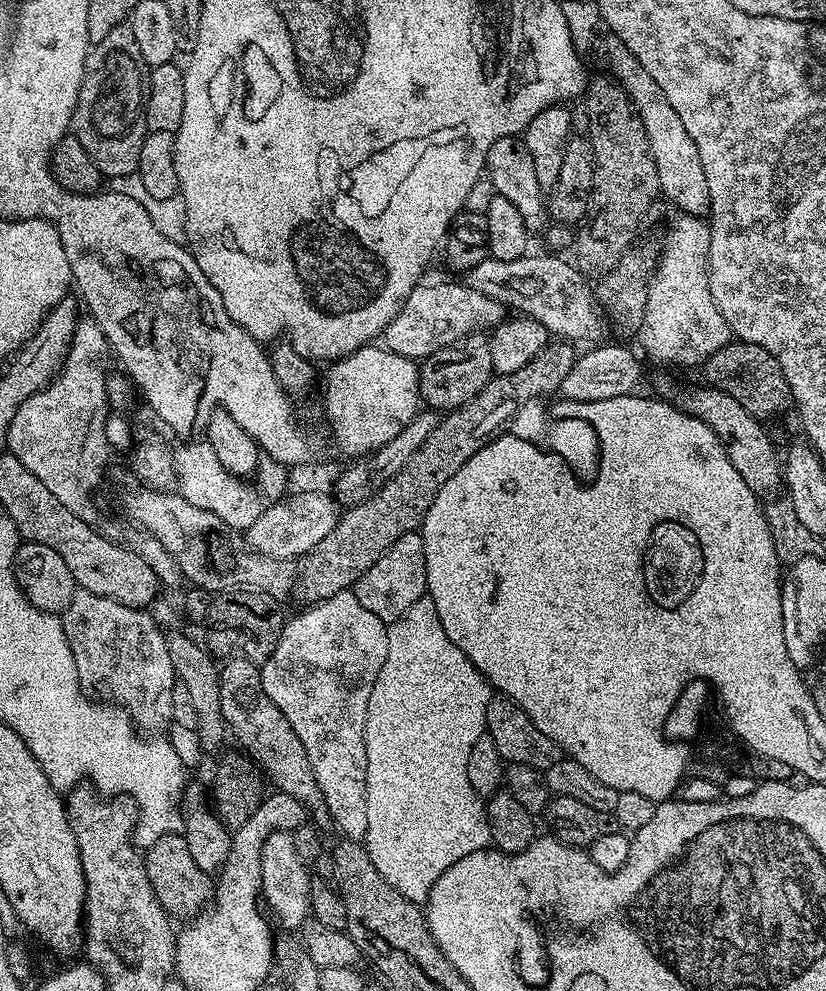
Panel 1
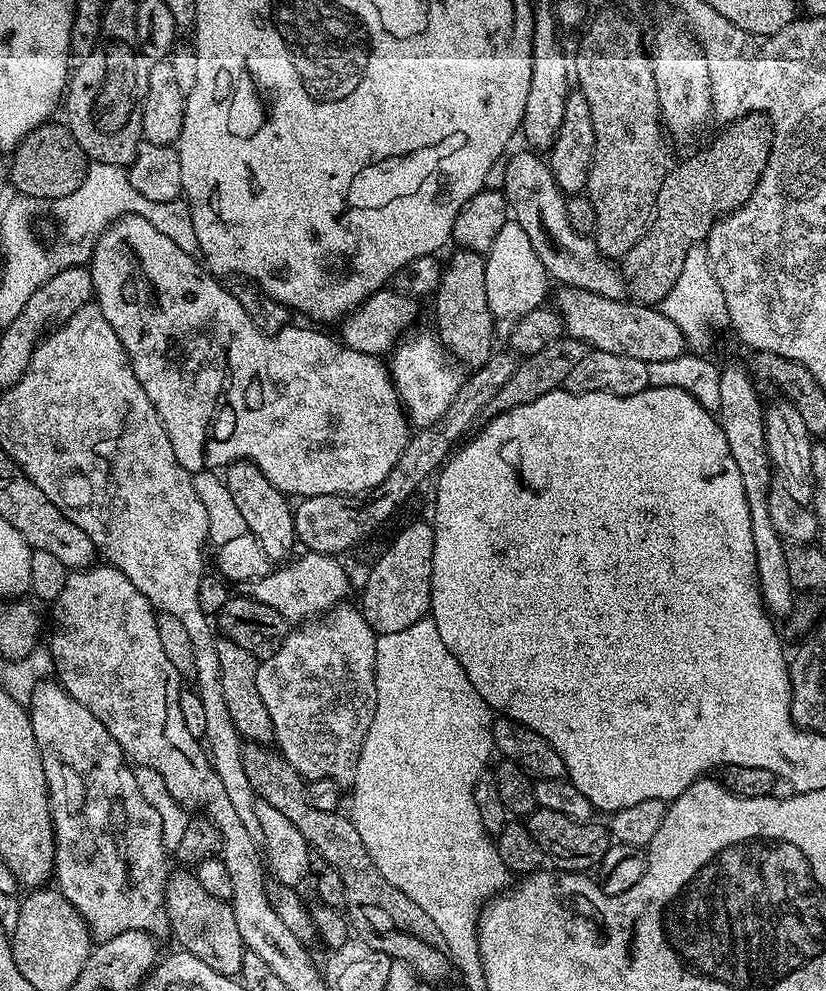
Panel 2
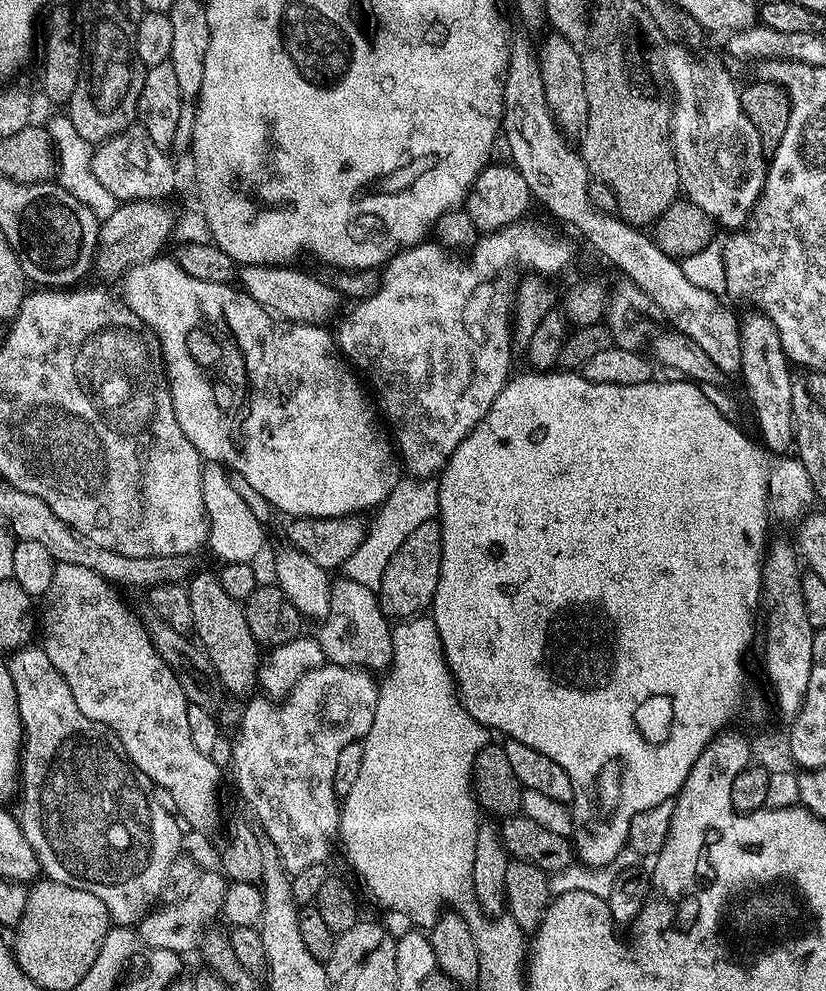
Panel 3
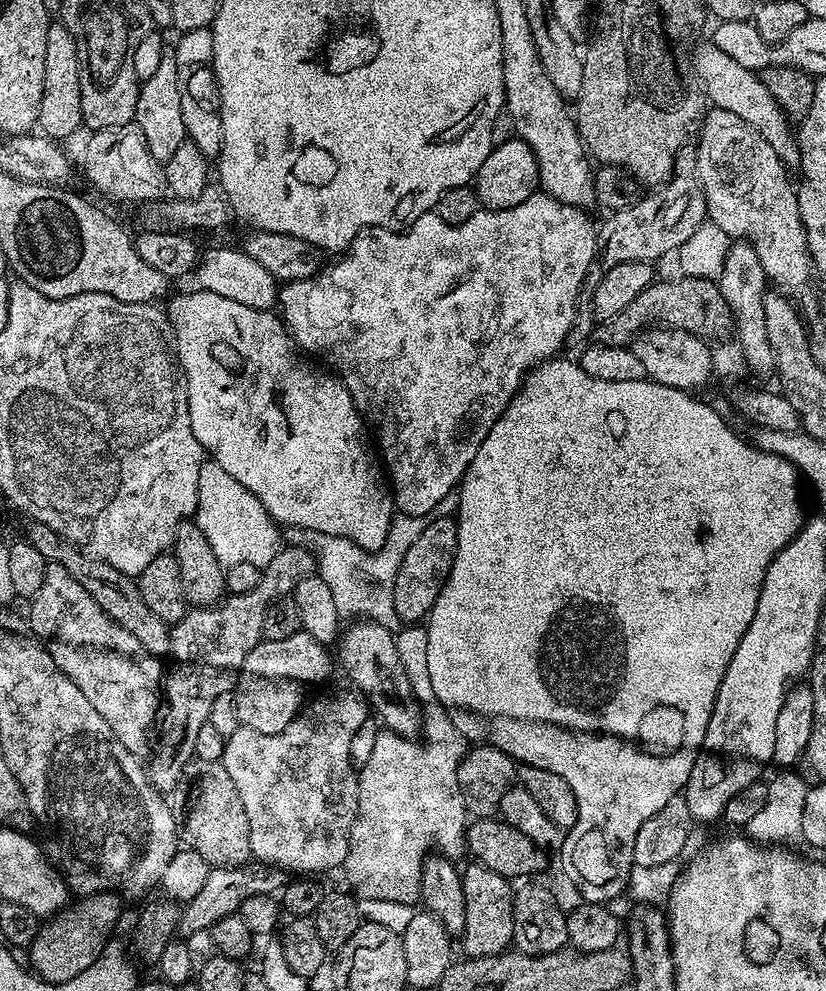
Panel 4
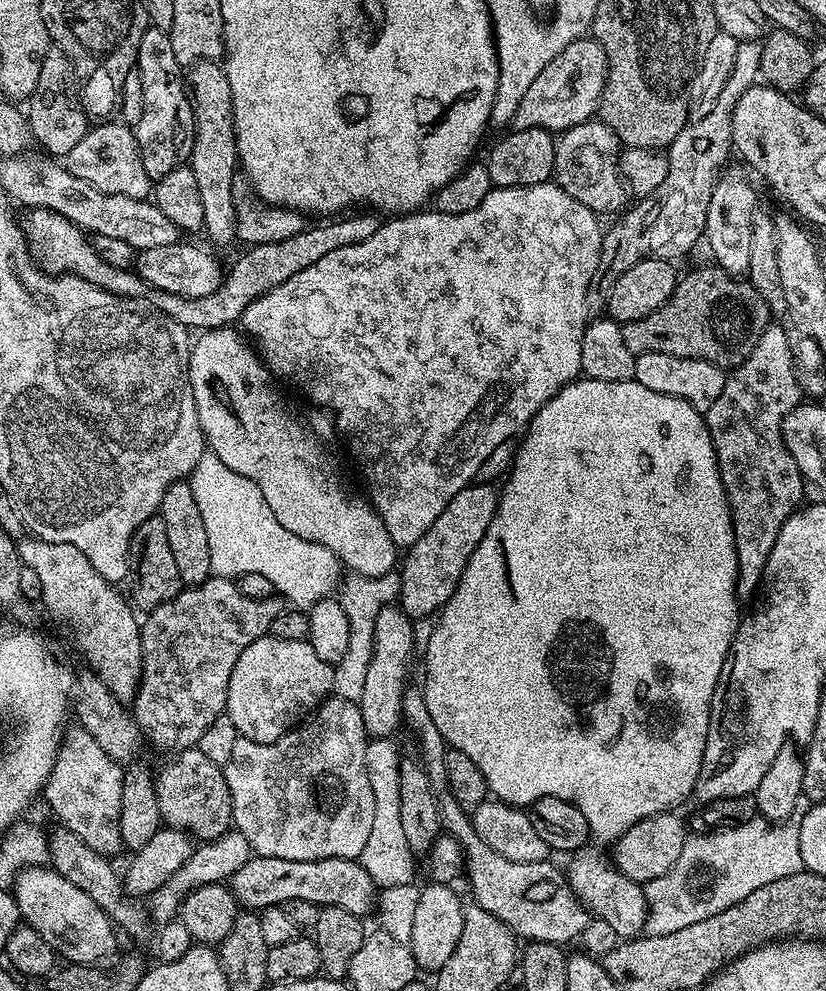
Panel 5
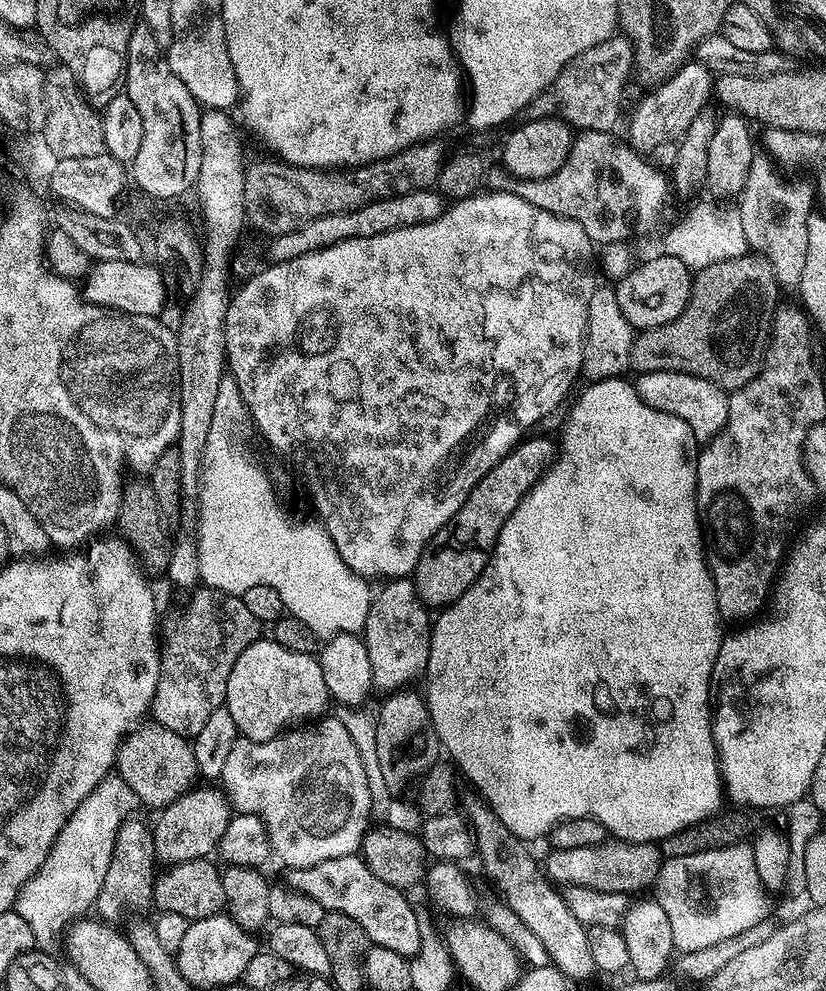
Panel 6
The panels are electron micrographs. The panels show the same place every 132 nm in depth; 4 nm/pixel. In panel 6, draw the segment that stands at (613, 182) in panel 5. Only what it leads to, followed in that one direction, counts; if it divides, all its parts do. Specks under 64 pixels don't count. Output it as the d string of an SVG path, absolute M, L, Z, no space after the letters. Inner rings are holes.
M581 131L573 139L572 149L559 170L541 180L516 180L514 191L539 208L578 221L582 230L586 230L586 234L592 239L593 245L603 246L608 243L631 241L631 236L643 224L654 223L656 215L663 210L664 199L670 196L670 180L661 169L645 159L621 137L620 141L616 135L615 131Z

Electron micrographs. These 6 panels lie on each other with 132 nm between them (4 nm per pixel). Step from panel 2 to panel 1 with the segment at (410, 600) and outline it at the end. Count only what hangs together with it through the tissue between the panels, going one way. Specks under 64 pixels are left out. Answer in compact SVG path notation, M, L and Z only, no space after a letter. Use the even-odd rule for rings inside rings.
M419 531L402 534L398 542L394 542L394 546L390 546L390 550L386 550L386 554L382 554L366 574L362 574L354 591L358 602L362 602L370 614L382 618L385 624L390 625L402 618L402 614L406 614L406 610L410 610L410 606L414 606L414 602L422 599L428 591L426 550Z

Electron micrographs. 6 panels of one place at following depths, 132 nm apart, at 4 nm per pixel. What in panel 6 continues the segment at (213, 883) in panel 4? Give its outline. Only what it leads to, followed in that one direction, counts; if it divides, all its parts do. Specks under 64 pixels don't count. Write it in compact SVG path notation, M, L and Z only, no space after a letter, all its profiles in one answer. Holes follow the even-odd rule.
M363 855L330 858L326 862L318 862L318 866L309 868L287 869L287 887L298 890L298 894L307 894L323 906L325 913L337 912L354 918L365 930L373 945L394 950L394 954L402 954L411 958L419 948L419 928L421 917L416 917L412 904L401 889L390 886L390 882L382 882L370 866L366 866Z

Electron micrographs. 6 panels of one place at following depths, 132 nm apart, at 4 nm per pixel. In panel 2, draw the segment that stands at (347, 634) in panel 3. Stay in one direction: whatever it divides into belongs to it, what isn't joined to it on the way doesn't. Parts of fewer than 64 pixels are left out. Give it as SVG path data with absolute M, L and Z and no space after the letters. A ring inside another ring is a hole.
M305 551L303 555L297 560L289 559L283 566L273 567L260 579L249 580L243 585L243 595L270 606L270 610L278 610L278 614L282 614L282 618L292 626L327 614L337 604L345 603L349 599L348 572L339 564L340 560L335 555L312 551Z

